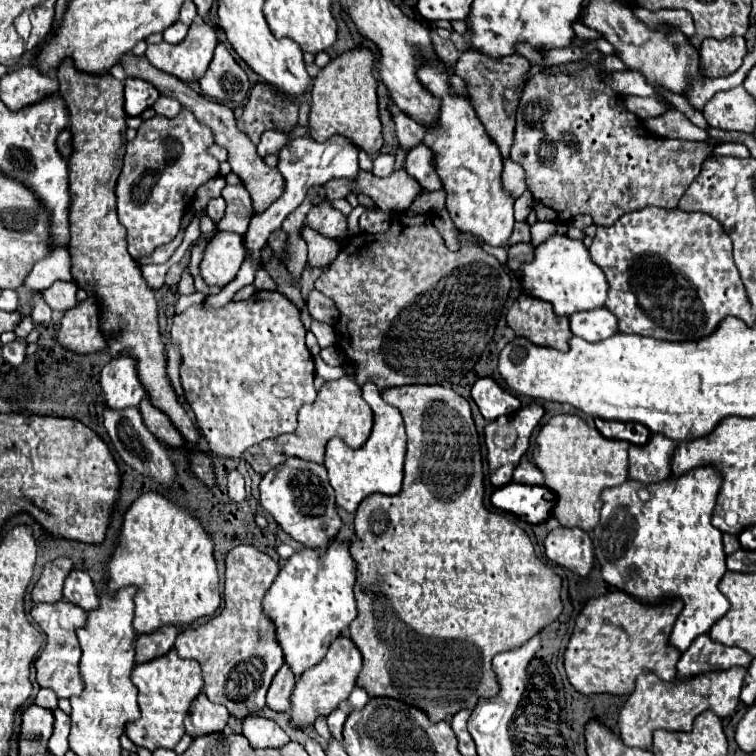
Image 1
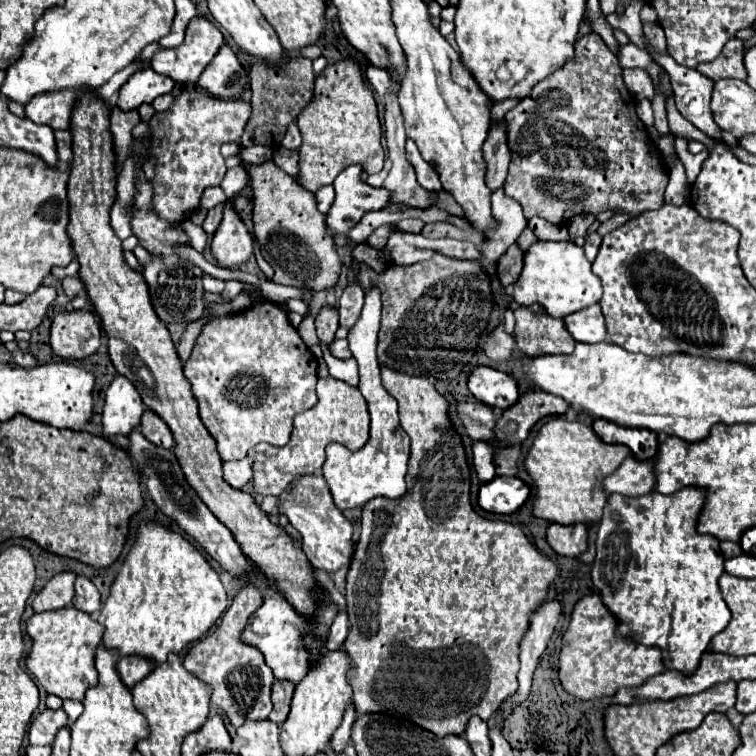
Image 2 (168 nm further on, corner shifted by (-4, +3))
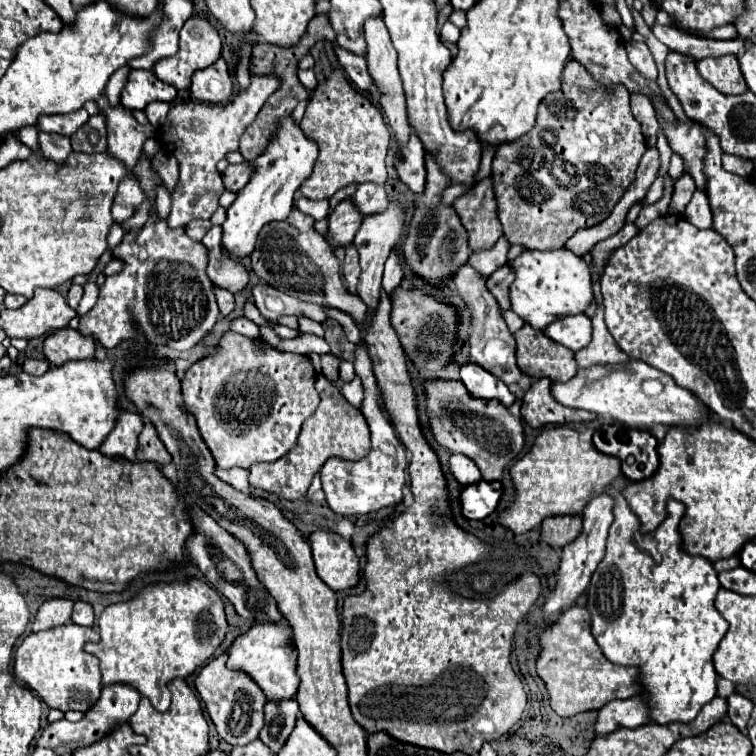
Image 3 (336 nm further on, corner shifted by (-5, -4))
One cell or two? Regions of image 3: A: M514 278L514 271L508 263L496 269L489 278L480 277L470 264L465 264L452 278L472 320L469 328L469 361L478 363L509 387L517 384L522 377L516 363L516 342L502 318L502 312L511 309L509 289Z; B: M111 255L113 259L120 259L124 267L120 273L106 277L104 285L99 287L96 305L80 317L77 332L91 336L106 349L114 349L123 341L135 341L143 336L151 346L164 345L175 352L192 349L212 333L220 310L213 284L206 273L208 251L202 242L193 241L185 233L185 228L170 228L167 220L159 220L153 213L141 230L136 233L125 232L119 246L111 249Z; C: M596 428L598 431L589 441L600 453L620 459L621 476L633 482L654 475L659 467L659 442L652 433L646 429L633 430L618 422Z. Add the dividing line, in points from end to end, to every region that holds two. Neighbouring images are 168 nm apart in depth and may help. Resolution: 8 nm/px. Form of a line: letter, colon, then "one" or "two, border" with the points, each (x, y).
A: two, border (487, 278), (487, 290), (498, 304), (501, 312)
B: one
C: one

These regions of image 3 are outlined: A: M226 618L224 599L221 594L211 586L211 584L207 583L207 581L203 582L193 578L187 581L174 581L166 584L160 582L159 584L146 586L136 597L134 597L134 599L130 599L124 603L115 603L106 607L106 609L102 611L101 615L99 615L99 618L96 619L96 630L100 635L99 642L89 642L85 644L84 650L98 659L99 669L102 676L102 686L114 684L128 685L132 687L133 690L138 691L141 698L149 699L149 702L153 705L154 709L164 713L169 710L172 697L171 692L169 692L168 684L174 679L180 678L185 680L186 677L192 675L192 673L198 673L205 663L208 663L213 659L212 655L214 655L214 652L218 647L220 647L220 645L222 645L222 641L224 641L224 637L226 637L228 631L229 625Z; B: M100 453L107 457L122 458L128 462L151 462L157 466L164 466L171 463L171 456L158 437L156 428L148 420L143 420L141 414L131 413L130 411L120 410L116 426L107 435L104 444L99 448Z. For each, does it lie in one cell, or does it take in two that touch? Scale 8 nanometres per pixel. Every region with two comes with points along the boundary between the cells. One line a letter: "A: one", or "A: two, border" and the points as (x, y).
A: one
B: two, border (144, 421), (137, 438), (137, 461)

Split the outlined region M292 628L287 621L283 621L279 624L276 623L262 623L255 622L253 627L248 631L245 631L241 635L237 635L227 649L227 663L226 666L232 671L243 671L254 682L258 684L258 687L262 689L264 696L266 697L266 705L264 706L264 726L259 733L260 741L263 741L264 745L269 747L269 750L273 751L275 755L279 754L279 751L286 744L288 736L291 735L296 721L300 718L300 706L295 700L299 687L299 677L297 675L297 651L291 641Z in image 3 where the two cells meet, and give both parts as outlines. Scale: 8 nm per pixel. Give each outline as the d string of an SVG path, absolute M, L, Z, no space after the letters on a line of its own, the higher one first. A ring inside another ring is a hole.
M287 621L279 624L255 622L253 627L237 635L227 649L226 666L243 671L262 689L267 702L295 699L299 687L297 651L291 641L292 628Z
M295 699L266 702L264 726L259 733L260 741L263 741L275 755L279 754L298 718L300 718L300 706Z

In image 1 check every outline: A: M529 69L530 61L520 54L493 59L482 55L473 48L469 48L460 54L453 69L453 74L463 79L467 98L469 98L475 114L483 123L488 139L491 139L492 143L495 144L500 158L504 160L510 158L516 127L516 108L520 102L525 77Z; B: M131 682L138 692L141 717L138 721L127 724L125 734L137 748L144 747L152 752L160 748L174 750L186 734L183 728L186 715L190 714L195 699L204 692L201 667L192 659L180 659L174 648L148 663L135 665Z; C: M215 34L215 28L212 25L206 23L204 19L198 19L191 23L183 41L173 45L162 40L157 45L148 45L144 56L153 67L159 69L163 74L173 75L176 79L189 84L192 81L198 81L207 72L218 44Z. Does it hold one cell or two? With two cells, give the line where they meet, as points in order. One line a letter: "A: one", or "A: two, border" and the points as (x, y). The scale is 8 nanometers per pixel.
A: one
B: one
C: one

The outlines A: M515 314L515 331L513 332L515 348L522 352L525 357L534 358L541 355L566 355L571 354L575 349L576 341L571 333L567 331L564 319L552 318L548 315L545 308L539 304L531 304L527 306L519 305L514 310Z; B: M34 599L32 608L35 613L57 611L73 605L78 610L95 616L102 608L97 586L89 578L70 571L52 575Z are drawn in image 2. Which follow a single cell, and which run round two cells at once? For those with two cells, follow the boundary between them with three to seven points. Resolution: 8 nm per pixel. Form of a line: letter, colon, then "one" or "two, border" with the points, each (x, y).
A: one
B: two, border (76, 575), (73, 583), (72, 604)

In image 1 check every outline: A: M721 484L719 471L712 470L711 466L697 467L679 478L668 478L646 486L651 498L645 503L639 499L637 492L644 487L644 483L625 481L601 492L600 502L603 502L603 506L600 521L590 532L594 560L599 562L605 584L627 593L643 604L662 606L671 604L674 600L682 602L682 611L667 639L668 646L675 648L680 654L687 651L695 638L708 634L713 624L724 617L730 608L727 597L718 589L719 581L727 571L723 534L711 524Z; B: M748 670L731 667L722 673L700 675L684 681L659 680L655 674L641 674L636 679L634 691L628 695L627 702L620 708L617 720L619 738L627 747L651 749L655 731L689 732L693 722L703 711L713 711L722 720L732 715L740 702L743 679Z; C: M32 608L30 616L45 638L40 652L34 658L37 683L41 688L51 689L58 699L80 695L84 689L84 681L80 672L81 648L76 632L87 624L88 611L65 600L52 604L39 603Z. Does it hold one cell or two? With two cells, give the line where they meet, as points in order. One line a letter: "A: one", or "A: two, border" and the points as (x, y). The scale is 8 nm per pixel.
A: one
B: one
C: one

